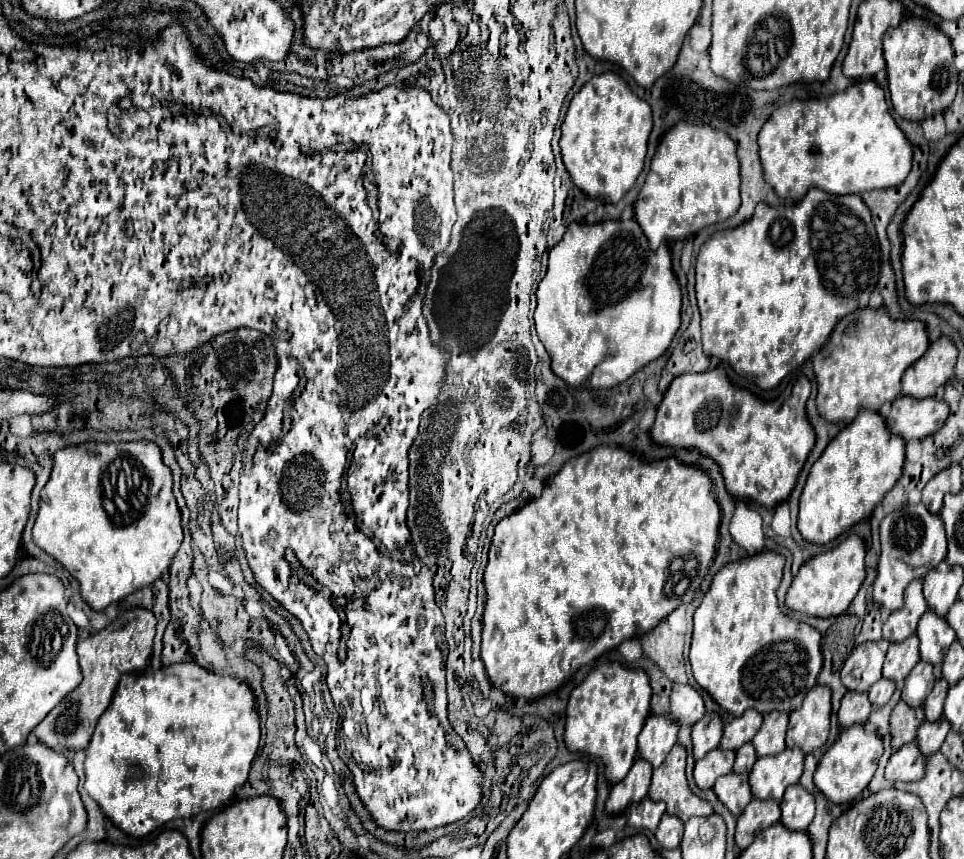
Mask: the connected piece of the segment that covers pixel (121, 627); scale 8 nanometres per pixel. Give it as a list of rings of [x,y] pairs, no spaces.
[[[132,608],[120,614],[110,626],[90,634],[78,642],[78,658],[84,680],[68,694],[36,728],[36,738],[54,750],[86,750],[94,734],[100,714],[108,708],[112,694],[126,672],[140,672],[148,666],[152,640],[156,634],[156,618],[146,608]]]

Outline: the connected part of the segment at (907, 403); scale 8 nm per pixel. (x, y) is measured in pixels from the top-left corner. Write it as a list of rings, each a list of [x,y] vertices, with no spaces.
[[[900,396],[892,402],[892,410],[886,418],[888,430],[904,440],[926,438],[938,432],[948,418],[948,404],[932,398],[910,398]]]

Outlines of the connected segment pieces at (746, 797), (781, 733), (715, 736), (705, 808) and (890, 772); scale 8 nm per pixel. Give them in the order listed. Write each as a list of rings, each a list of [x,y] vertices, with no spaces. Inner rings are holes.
[[[732,772],[728,776],[722,776],[714,786],[714,794],[734,816],[738,816],[746,808],[746,804],[752,800],[748,774]]]
[[[772,712],[772,714],[764,716],[762,728],[758,730],[756,738],[752,738],[752,744],[754,744],[758,758],[780,754],[786,748],[786,744],[784,744],[786,726],[788,726],[786,712]]]
[[[706,714],[700,722],[692,726],[692,754],[696,760],[704,758],[710,750],[718,748],[720,738],[722,738],[722,718],[714,714]]]
[[[676,744],[662,762],[662,766],[654,768],[648,798],[666,802],[668,806],[666,812],[682,818],[682,822],[686,822],[692,816],[710,816],[712,814],[710,802],[700,800],[690,792],[684,776],[684,766],[686,750],[684,746]]]
[[[910,742],[890,756],[886,766],[886,780],[916,782],[924,776],[924,768],[926,768],[926,756],[918,750],[916,742]]]

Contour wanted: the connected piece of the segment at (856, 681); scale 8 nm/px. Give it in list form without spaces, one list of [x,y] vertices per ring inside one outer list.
[[[864,642],[852,650],[842,666],[842,684],[848,690],[866,692],[874,682],[882,678],[882,664],[888,644]]]

